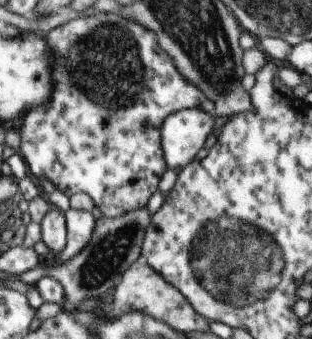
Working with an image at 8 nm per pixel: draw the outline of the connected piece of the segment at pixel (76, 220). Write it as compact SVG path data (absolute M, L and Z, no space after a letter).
M69 208L64 212L64 218L67 227L66 243L62 252L56 255L54 264L62 264L78 254L88 244L95 225L95 220L88 211Z

